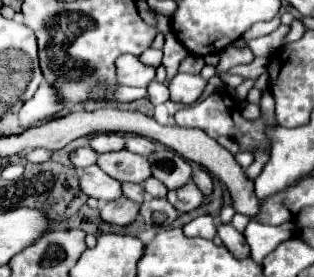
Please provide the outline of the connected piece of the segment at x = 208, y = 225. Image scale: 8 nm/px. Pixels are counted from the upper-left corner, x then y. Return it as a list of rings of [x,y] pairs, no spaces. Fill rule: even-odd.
[[[198,216],[198,218],[194,218],[192,222],[188,222],[184,228],[182,228],[182,232],[186,234],[186,236],[200,236],[200,238],[208,238],[208,240],[212,240],[214,236],[216,236],[216,222],[214,222],[214,218],[212,216]]]

